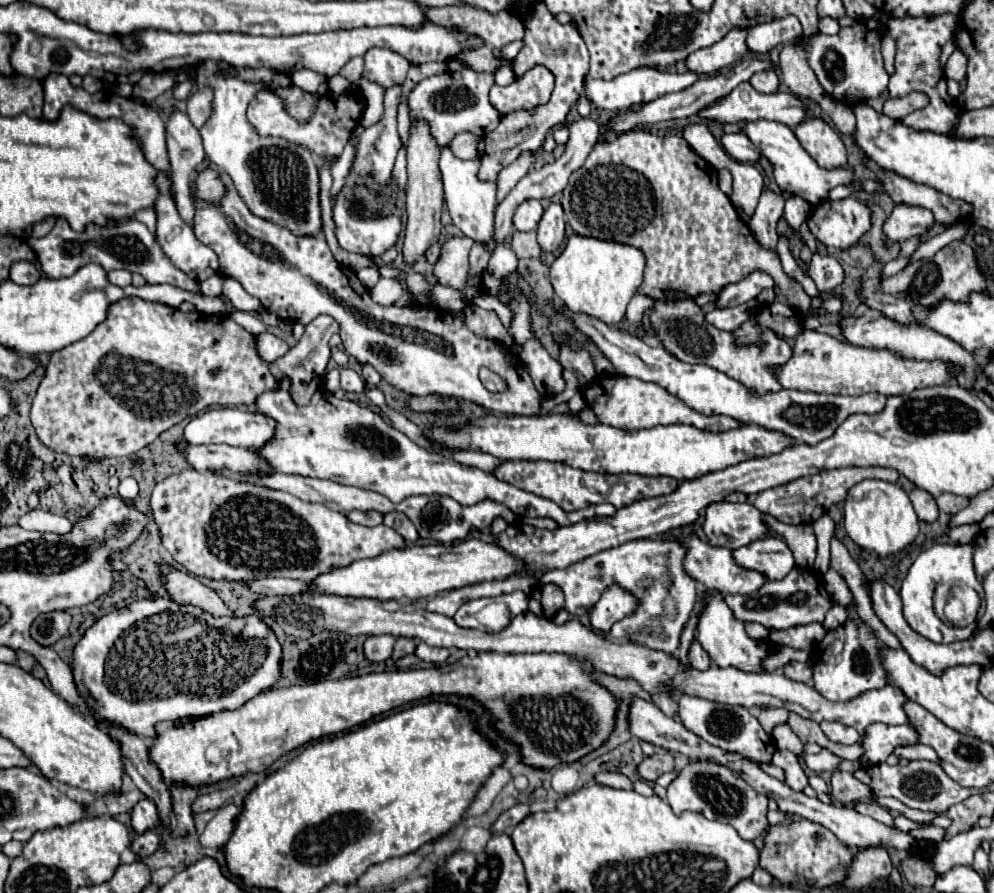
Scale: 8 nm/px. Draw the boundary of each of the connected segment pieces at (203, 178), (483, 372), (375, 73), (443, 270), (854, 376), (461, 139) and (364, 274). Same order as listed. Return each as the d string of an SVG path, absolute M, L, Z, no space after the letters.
M208 165L202 171L198 171L196 183L198 183L198 191L196 191L198 197L206 199L208 203L218 203L222 199L226 185L222 173L214 165Z
M482 367L482 369L480 369L480 381L482 381L490 391L496 391L496 387L494 387L494 385L500 385L500 389L504 389L504 387L506 387L506 385L504 385L504 381L502 381L496 373L488 371L486 367Z
M382 47L368 49L364 55L364 61L366 61L364 77L380 83L386 89L396 83L404 83L408 67L410 67L410 63L402 55L382 49Z
M452 237L442 245L440 257L434 263L434 277L440 285L448 285L460 293L464 293L468 285L474 289L482 287L480 275L470 275L468 269L468 253L472 245L474 241L468 237Z
M804 329L796 337L792 359L780 367L778 381L784 389L816 391L832 395L862 395L876 391L882 395L908 395L914 389L942 385L956 377L956 369L950 369L942 361L914 361L896 357L890 351L864 349L842 343L830 335Z
M460 133L452 139L452 143L448 147L460 159L474 159L484 153L484 139L478 135L472 135L472 133Z
M364 268L356 275L367 289L373 288L380 278L380 274L374 268Z

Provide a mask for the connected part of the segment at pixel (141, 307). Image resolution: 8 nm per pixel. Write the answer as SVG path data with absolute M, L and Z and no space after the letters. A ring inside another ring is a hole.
M128 297L128 299L120 299L120 301L112 303L112 307L108 307L108 315L106 315L104 323L98 323L88 337L84 337L60 351L54 351L50 355L50 361L46 365L46 375L40 381L38 393L32 403L30 417L32 417L32 425L34 425L40 441L58 453L68 453L68 455L76 455L76 457L86 457L86 455L90 455L90 457L126 457L126 455L134 455L140 449L148 447L162 431L180 423L184 417L196 415L198 411L204 411L212 405L224 405L224 407L226 405L254 405L256 397L262 391L272 391L276 387L278 387L278 381L268 371L268 363L262 361L262 357L256 351L256 337L252 333L248 333L246 329L242 329L240 325L236 325L232 319L224 319L218 315L206 315L206 313L198 313L198 311L182 313L180 309L174 309L174 307L168 307L162 303L148 303L144 299Z

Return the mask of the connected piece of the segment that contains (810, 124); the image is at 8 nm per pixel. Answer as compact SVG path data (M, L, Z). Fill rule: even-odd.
M810 117L794 129L800 145L818 161L820 167L832 169L848 163L846 147L840 135L822 119Z

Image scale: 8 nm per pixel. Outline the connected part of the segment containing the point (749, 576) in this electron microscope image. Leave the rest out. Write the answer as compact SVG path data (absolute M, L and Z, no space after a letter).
M690 533L690 535L682 535L682 537L676 537L676 541L686 547L686 555L684 555L684 571L688 571L688 575L706 585L708 589L716 589L720 591L722 595L748 595L748 593L754 593L758 591L764 583L766 583L766 577L760 575L758 571L748 571L748 569L742 569L740 565L736 565L734 557L732 557L732 551L726 549L726 547L712 547L710 543L702 541L698 535Z

